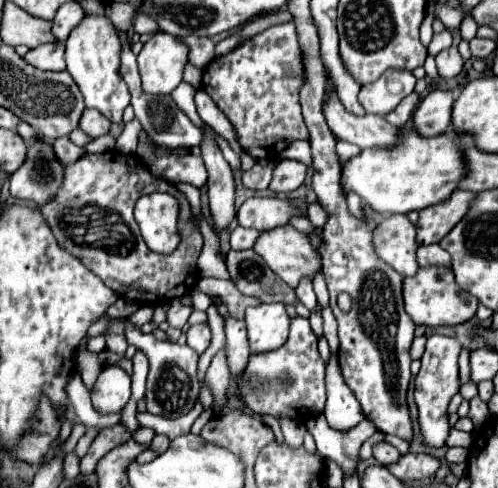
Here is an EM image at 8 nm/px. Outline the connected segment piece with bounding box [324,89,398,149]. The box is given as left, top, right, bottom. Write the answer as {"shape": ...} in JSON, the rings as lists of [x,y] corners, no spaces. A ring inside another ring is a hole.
{"shape":[[[326,89],[324,95],[324,117],[338,139],[354,143],[360,149],[390,147],[396,141],[398,127],[388,125],[388,121],[384,121],[384,117],[380,115],[352,115],[344,109],[338,99],[338,93],[332,89]]]}

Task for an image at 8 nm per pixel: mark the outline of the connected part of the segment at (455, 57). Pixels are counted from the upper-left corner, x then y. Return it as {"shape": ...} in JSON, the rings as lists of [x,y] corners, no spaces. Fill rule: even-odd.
{"shape":[[[456,45],[440,51],[436,55],[436,65],[438,65],[438,73],[440,77],[456,77],[460,71],[462,71],[462,65],[464,65],[464,59],[462,55],[458,53]]]}

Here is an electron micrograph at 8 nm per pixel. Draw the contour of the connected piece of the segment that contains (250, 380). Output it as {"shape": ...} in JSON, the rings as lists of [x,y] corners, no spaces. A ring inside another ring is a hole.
{"shape":[[[300,315],[292,317],[290,337],[280,349],[264,355],[250,355],[248,373],[244,373],[244,381],[240,381],[236,389],[244,389],[240,397],[254,413],[268,413],[274,417],[284,415],[290,419],[300,419],[296,407],[312,407],[314,413],[322,413],[326,401],[324,361],[318,353],[318,337],[314,335],[310,321]]]}

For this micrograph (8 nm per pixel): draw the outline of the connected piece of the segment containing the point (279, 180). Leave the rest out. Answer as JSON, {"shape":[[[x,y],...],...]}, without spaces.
{"shape":[[[284,159],[284,161],[278,161],[274,165],[274,175],[272,175],[272,181],[270,181],[270,189],[272,191],[294,191],[302,185],[306,177],[306,165],[300,163],[300,161],[290,161],[290,159]]]}

